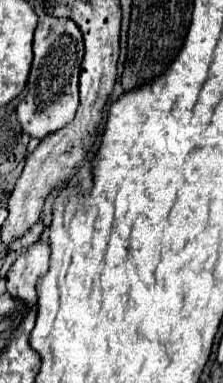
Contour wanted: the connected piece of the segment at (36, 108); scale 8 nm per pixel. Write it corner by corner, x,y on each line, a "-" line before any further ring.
44,18
38,22
34,36
34,62
28,78
28,90
16,108
22,132
44,140
72,122
78,108
78,74
84,56
82,32
70,18

